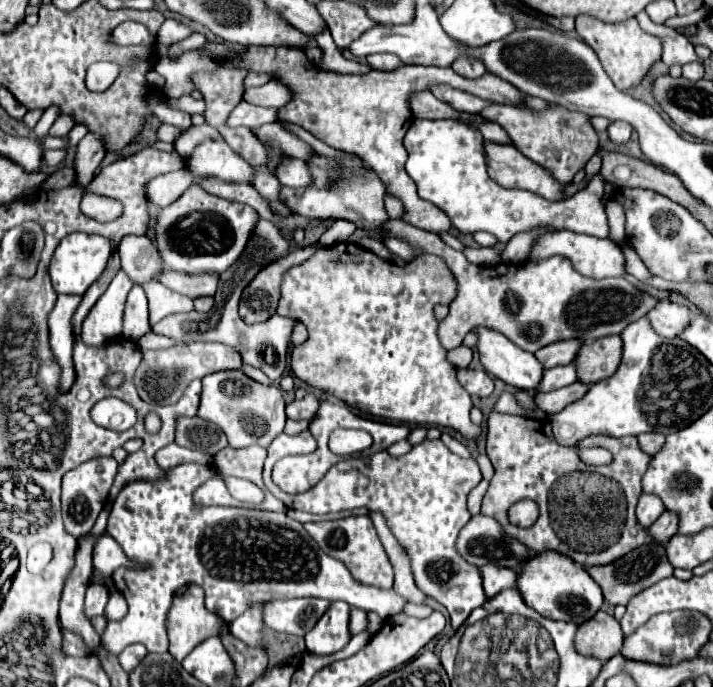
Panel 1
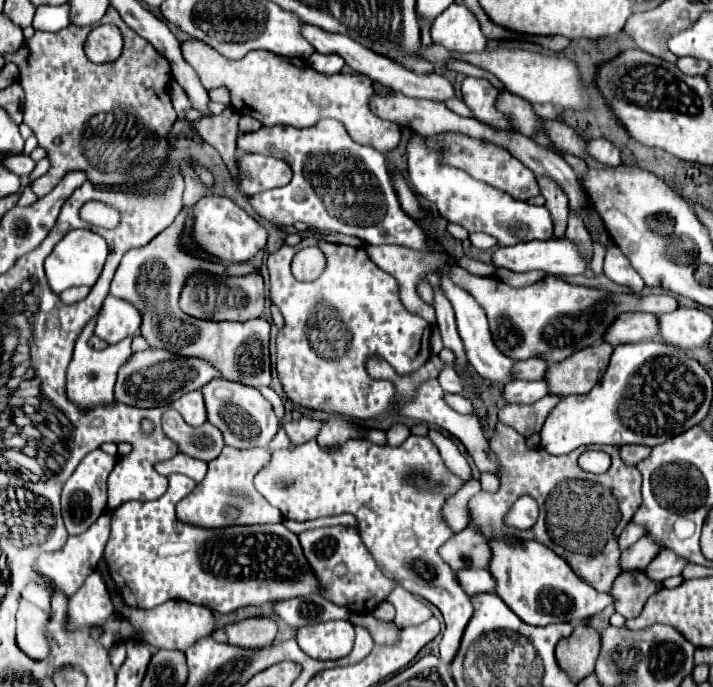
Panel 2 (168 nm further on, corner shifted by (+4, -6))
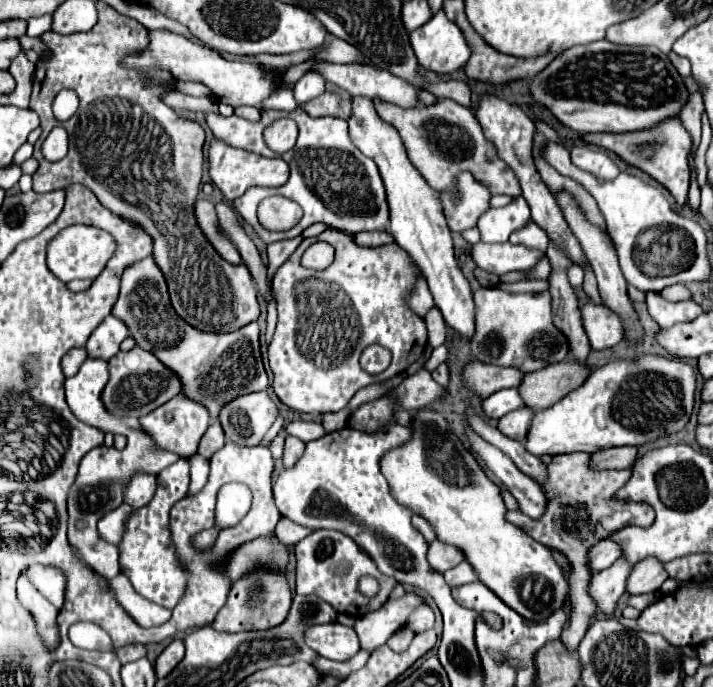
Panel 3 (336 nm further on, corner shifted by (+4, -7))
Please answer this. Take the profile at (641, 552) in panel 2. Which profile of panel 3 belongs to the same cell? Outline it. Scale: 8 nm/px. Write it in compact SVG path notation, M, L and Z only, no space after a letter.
M627 558L615 560L609 568L601 570L597 576L593 576L593 596L597 596L599 612L611 614L619 602L619 598L625 594L627 578L633 570L633 562Z

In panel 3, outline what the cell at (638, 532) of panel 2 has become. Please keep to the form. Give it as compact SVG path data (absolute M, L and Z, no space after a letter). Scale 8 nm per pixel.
M603 540L601 544L597 544L597 548L593 548L593 552L589 552L589 564L593 564L593 568L601 572L603 568L609 568L609 564L613 564L613 560L617 560L621 554L621 544L617 544L615 540Z

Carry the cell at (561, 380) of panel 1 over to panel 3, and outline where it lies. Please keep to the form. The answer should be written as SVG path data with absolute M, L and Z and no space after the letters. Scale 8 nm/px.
M507 388L491 394L489 398L483 400L483 412L487 418L501 418L507 412L513 412L517 408L525 406L521 394L517 388Z

